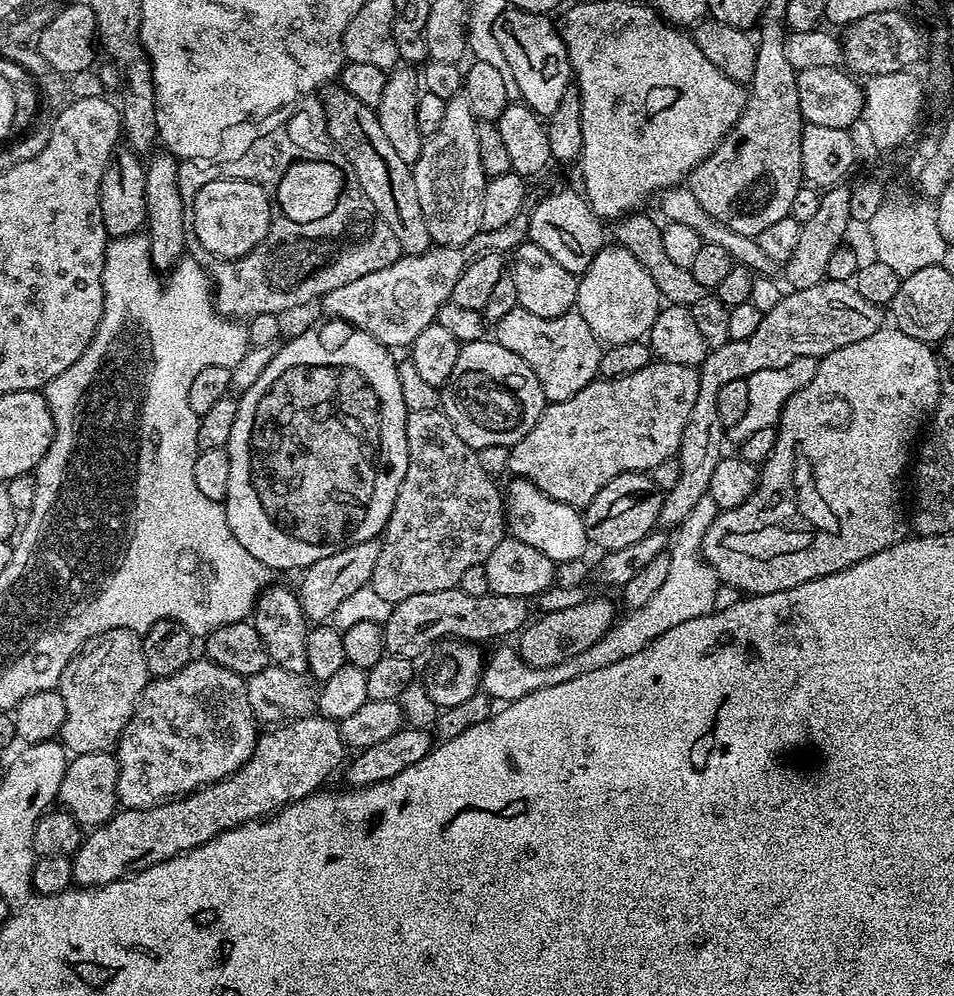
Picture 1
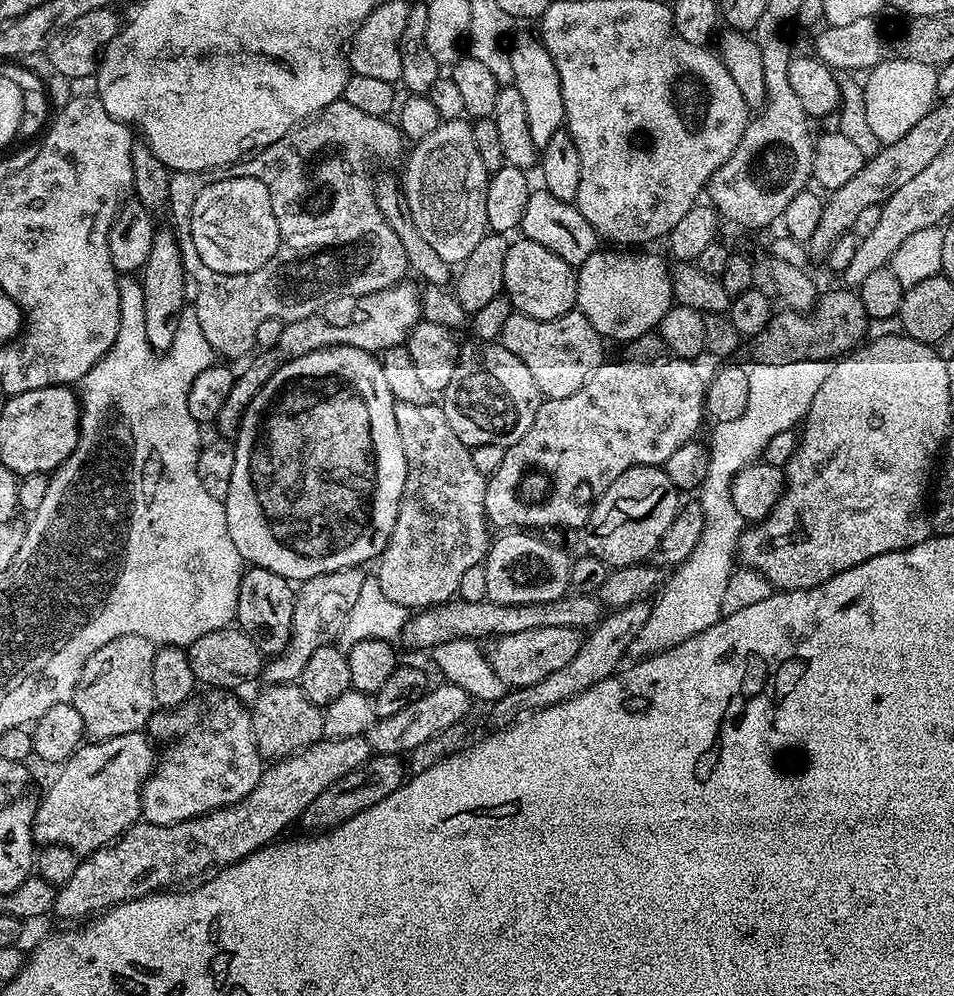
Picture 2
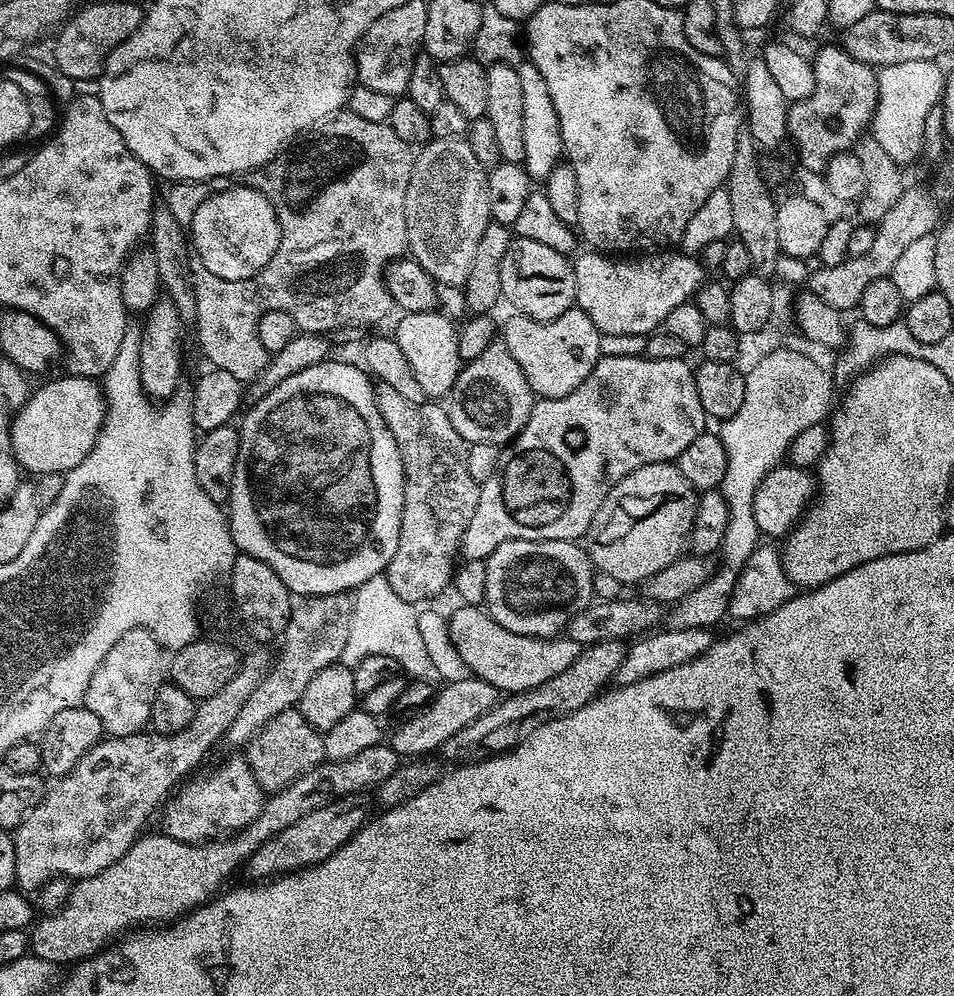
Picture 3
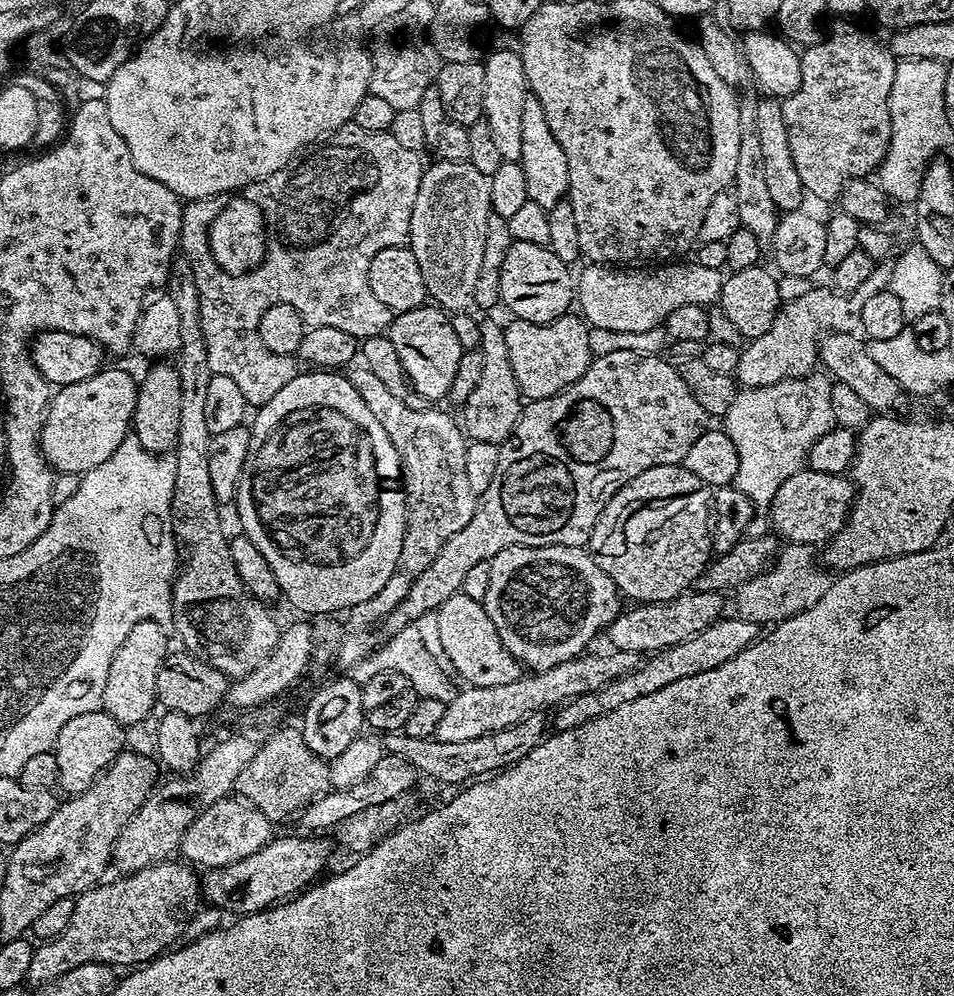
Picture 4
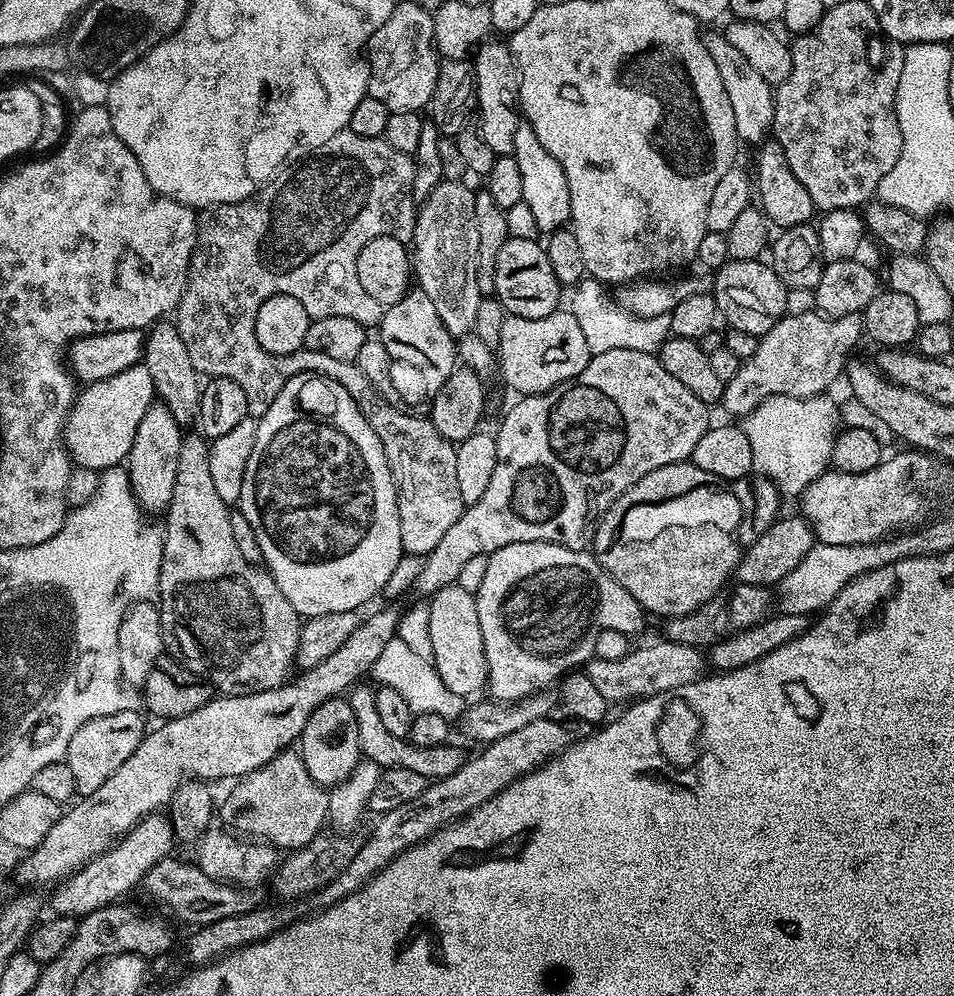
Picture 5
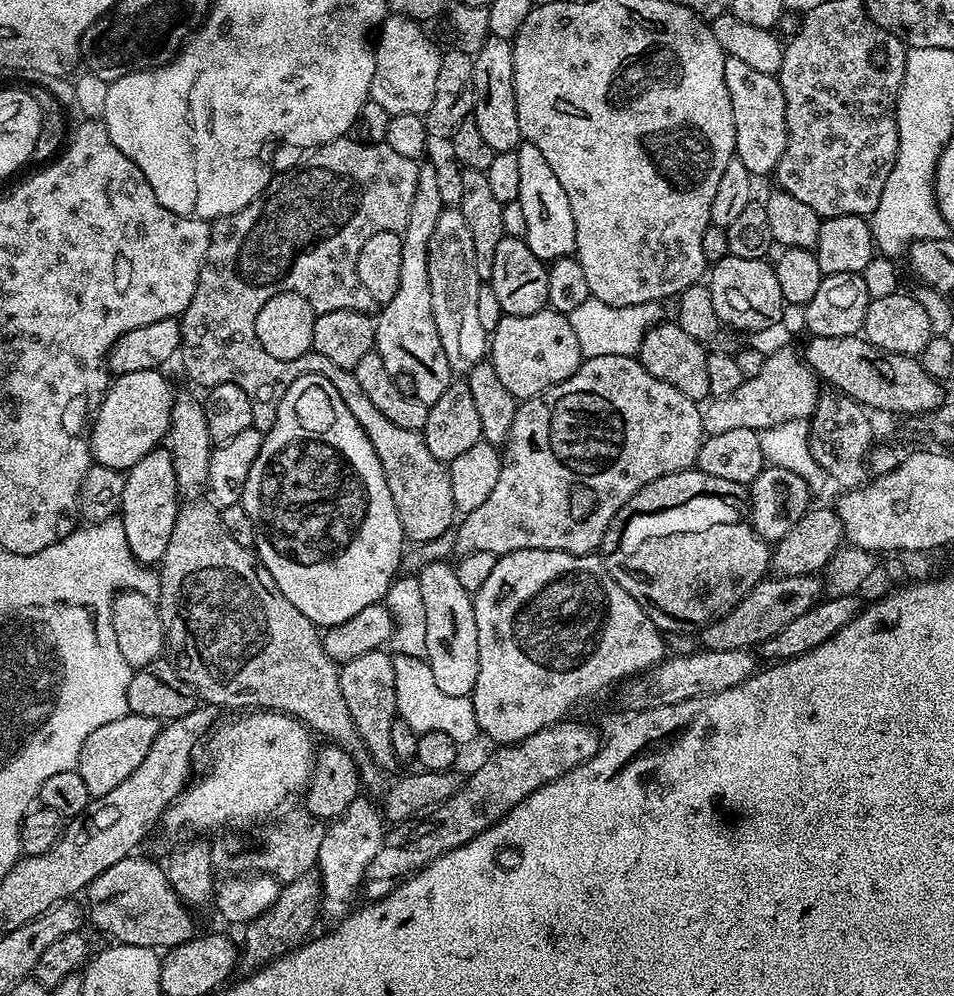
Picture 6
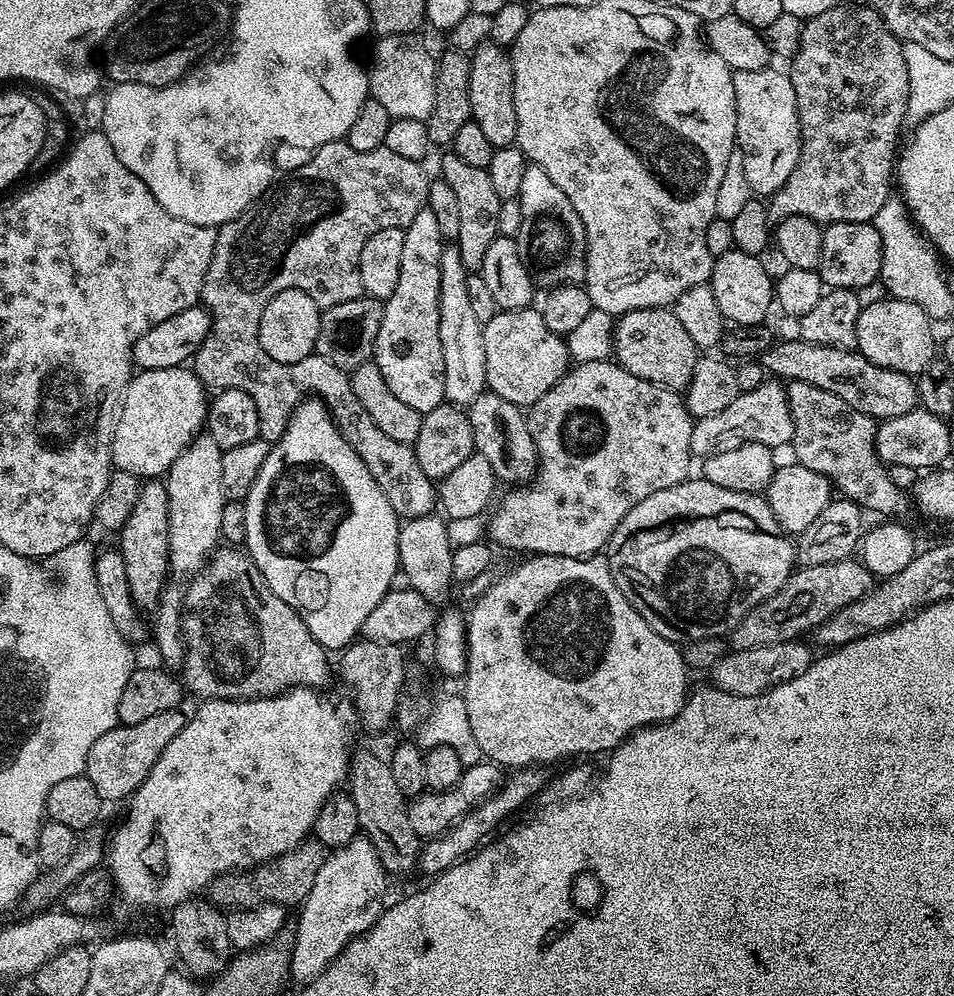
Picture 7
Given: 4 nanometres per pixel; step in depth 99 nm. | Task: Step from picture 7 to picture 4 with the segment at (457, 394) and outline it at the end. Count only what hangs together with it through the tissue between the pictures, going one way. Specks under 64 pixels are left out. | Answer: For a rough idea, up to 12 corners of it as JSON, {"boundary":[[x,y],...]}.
{"boundary":[[467,160],[424,169],[408,239],[429,297],[473,307],[494,215]]}

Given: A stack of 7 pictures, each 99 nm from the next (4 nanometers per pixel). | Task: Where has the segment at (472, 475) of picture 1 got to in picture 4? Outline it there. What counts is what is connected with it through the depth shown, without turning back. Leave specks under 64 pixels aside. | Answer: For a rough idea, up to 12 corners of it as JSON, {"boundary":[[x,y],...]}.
{"boundary":[[356,384],[400,456],[400,568],[415,578],[474,518],[457,417]]}

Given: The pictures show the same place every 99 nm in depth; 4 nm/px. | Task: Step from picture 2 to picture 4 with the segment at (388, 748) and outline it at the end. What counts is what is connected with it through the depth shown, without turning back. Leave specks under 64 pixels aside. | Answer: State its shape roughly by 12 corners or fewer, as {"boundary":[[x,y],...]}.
{"boundary":[[591,652],[506,686],[461,687],[435,739],[466,742],[596,692],[638,664]]}

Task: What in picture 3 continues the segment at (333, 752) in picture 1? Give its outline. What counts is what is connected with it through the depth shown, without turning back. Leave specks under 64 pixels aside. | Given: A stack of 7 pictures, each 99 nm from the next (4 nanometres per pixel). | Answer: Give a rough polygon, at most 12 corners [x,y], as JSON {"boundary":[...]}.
{"boundary":[[381,742],[301,773],[230,836],[141,835],[35,921],[31,955],[71,966],[187,916],[274,833],[386,782]]}

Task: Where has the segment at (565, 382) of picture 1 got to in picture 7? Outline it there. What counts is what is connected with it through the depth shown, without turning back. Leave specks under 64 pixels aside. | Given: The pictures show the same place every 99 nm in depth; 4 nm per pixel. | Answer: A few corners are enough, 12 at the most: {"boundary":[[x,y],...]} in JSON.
{"boundary":[[535,307],[482,325],[486,388],[520,408],[570,367]]}

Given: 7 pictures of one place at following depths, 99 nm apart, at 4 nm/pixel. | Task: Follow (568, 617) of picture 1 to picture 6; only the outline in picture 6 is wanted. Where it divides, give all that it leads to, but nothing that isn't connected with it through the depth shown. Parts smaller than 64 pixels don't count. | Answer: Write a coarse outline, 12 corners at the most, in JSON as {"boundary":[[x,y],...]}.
{"boundary":[[451,563],[416,576],[426,654],[446,694],[478,682],[473,593]]}

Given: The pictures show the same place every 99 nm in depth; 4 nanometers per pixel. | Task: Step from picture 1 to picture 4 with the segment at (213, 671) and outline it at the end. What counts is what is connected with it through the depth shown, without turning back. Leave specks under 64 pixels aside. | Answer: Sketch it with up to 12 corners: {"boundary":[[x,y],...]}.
{"boundary":[[225,798],[190,822],[178,852],[204,870],[250,858],[274,821]]}

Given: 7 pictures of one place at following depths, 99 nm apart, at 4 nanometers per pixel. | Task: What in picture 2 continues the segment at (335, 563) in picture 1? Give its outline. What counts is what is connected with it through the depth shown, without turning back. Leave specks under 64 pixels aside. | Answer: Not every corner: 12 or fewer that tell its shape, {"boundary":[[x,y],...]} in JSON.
{"boundary":[[363,567],[299,585],[290,642],[265,685],[299,681],[314,650],[340,640]]}

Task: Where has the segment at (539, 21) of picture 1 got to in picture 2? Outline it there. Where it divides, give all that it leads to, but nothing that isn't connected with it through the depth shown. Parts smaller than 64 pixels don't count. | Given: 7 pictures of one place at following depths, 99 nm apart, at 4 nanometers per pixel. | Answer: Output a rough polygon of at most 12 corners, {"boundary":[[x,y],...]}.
{"boundary":[[511,37],[512,84],[542,150],[565,127],[562,88],[542,41]]}

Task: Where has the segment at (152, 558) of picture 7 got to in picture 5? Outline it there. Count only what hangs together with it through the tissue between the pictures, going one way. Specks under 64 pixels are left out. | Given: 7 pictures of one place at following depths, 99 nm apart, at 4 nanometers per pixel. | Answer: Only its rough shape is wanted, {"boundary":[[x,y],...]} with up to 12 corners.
{"boundary":[[165,404],[142,414],[126,471],[145,513],[174,494],[181,425]]}

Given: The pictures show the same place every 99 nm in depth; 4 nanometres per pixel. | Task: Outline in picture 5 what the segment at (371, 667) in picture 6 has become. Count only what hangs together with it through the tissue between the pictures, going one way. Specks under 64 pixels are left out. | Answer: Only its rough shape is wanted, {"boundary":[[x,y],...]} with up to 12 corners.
{"boundary":[[376,688],[346,696],[363,759],[414,770],[430,782],[454,774],[466,753],[455,743],[419,748],[388,732]]}

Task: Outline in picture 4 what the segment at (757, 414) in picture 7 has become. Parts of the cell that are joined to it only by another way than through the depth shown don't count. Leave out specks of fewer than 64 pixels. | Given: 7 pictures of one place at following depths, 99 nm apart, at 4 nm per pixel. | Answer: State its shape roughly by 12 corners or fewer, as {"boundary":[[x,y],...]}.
{"boundary":[[880,262],[852,291],[814,286],[743,345],[735,379],[761,388],[817,367],[819,339],[860,328],[889,287]]}

